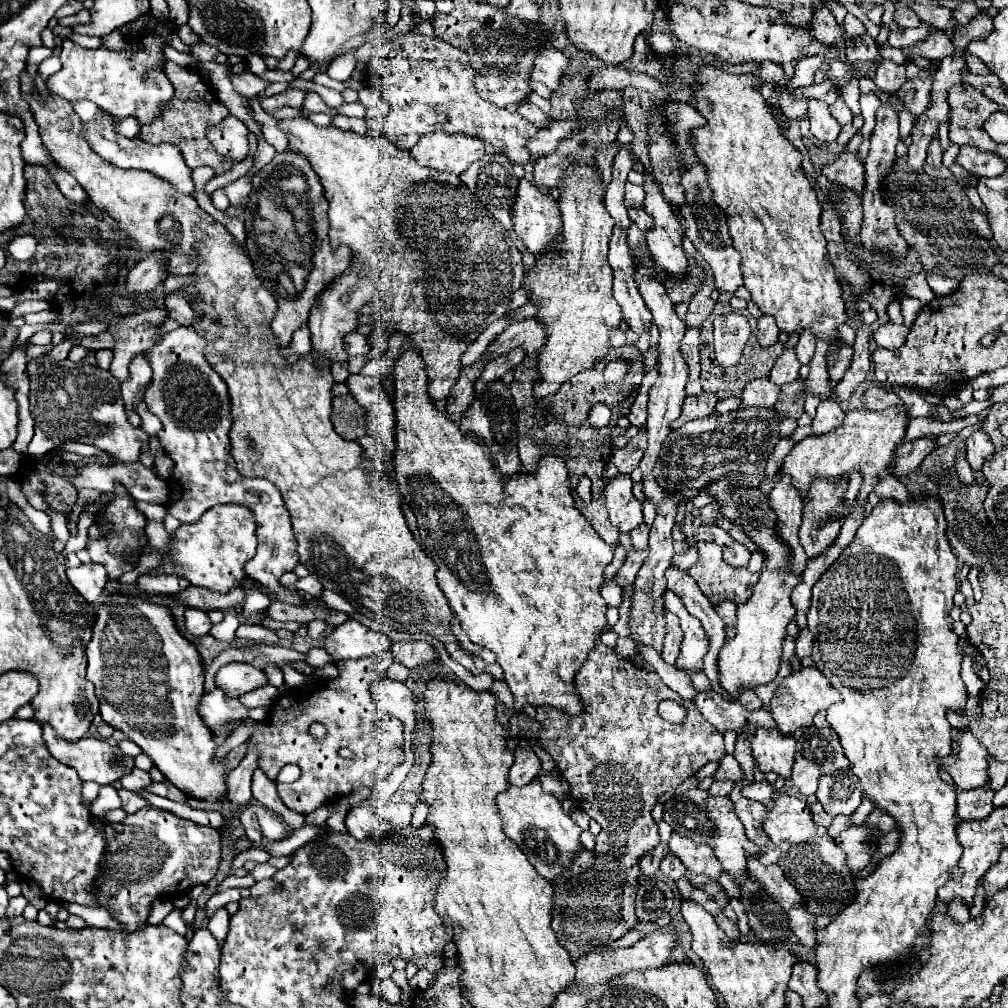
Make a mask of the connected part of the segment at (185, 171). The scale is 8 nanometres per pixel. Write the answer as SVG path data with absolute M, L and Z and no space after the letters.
M100 117L92 123L84 123L84 135L88 137L92 149L104 157L106 161L110 161L112 165L116 167L122 167L122 169L146 169L166 181L170 181L174 187L178 187L182 193L186 195L192 195L194 191L194 185L192 185L192 179L190 179L190 169L184 165L184 159L178 151L178 147L172 147L168 143L162 143L162 145L148 145L148 143L140 143L138 139L126 139L126 137L120 137L114 133L112 129L112 119L108 117Z

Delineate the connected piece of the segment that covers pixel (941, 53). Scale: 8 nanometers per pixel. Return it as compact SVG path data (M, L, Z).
M940 29L932 35L928 35L922 43L916 43L914 47L907 47L903 50L907 57L916 54L924 57L924 59L936 59L936 61L942 61L952 51L954 51L954 45L952 45L948 33L944 33Z

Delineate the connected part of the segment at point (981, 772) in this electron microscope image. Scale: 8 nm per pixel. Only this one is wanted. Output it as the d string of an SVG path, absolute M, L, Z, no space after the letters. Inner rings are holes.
M958 731L956 743L960 753L950 753L948 757L942 757L940 769L948 771L956 783L958 789L976 789L986 785L988 781L988 753L980 745L980 741L970 731Z

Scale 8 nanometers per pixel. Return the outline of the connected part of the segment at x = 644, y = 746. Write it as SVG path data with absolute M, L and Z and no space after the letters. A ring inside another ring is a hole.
M598 643L588 653L588 661L578 669L574 677L574 689L580 697L580 703L584 703L584 711L580 715L570 717L556 707L540 705L536 721L542 725L542 729L538 731L538 743L552 755L558 765L558 771L570 783L572 799L578 803L580 809L584 809L594 821L602 825L594 847L594 853L598 857L596 863L584 875L580 875L580 879L572 877L570 883L564 885L564 891L554 893L552 911L552 929L556 931L560 943L570 953L592 953L620 939L638 923L634 915L634 897L640 877L638 859L640 855L656 847L656 843L660 843L656 821L650 815L652 807L666 791L678 787L700 767L710 761L720 761L726 751L722 733L718 733L700 715L698 707L692 701L674 695L674 691L668 689L656 673L640 669L632 659L620 657L614 647ZM662 699L676 699L688 709L688 717L682 727L670 725L658 715L658 703Z

